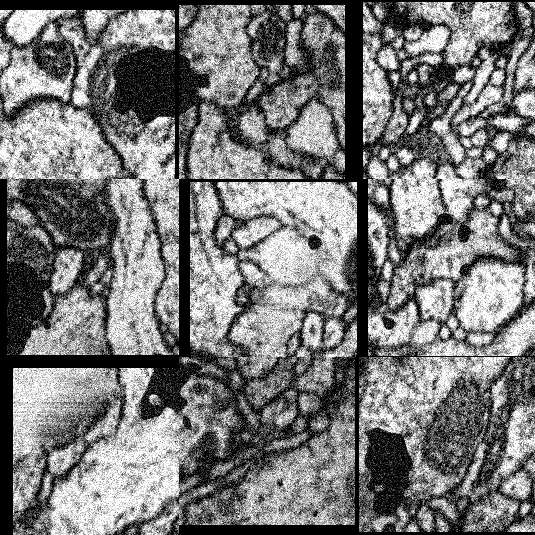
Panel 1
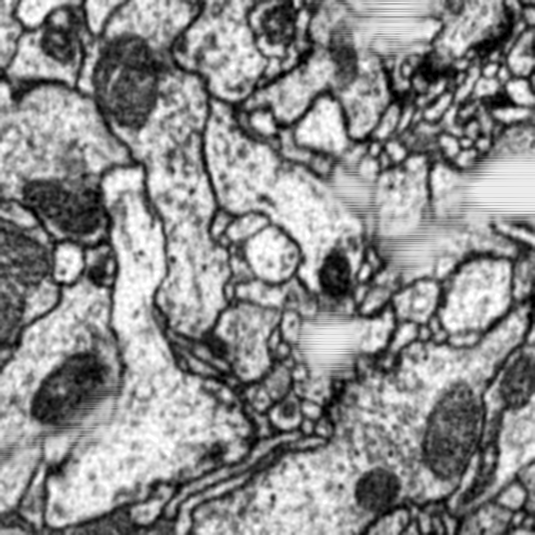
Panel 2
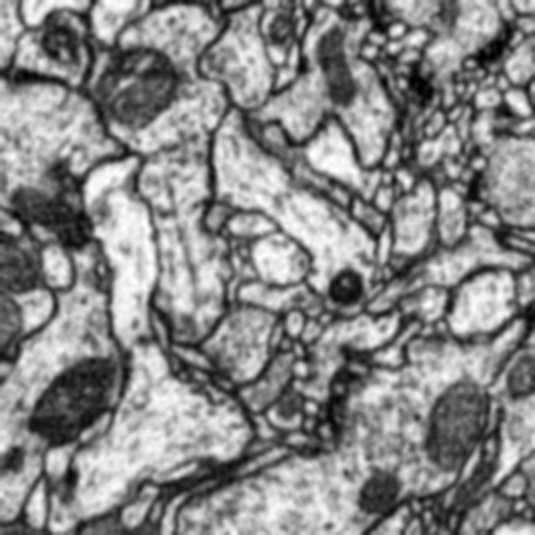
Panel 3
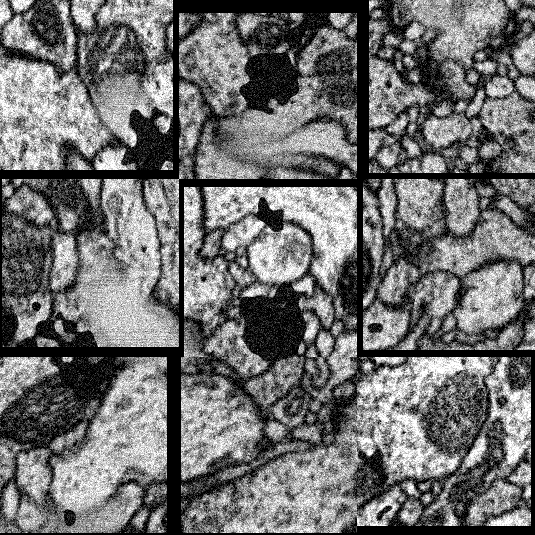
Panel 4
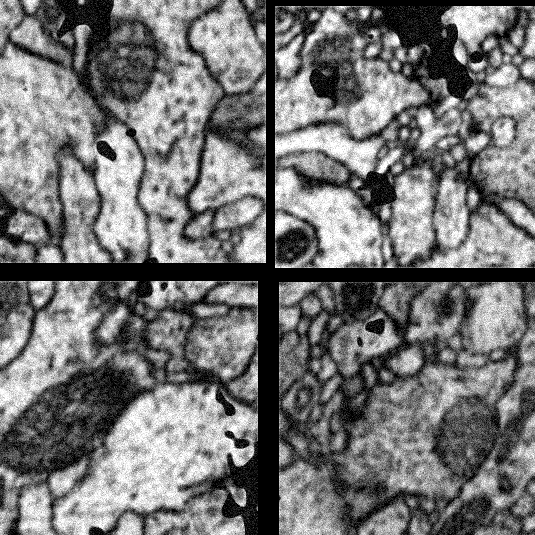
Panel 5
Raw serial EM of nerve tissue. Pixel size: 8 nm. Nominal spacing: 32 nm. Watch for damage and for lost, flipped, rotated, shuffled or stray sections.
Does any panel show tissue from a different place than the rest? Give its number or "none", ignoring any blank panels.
none

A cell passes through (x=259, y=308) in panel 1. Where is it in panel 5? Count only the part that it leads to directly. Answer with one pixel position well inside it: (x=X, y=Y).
(x=227, y=344)

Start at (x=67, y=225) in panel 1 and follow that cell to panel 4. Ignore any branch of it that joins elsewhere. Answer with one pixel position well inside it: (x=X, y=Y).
(x=28, y=113)

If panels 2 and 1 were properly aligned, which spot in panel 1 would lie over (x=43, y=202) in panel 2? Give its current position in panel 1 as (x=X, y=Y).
(x=47, y=198)

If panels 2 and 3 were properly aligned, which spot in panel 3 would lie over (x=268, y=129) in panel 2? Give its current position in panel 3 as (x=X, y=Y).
(x=281, y=141)

